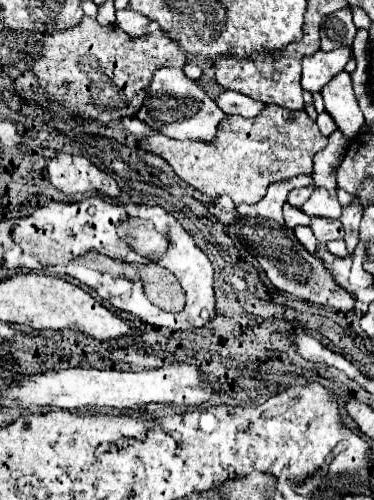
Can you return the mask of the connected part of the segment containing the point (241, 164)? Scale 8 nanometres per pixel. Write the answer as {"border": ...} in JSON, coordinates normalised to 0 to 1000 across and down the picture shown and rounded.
{"border":[[[725,208],[682,236],[607,232],[591,240],[586,264],[564,284],[457,280],[430,268],[404,268],[377,276],[372,296],[430,312],[500,372],[553,388],[559,396],[612,392],[628,408],[682,408],[709,392],[719,368],[832,348],[837,312],[864,300],[869,288],[874,276],[810,220],[773,224]]]}

